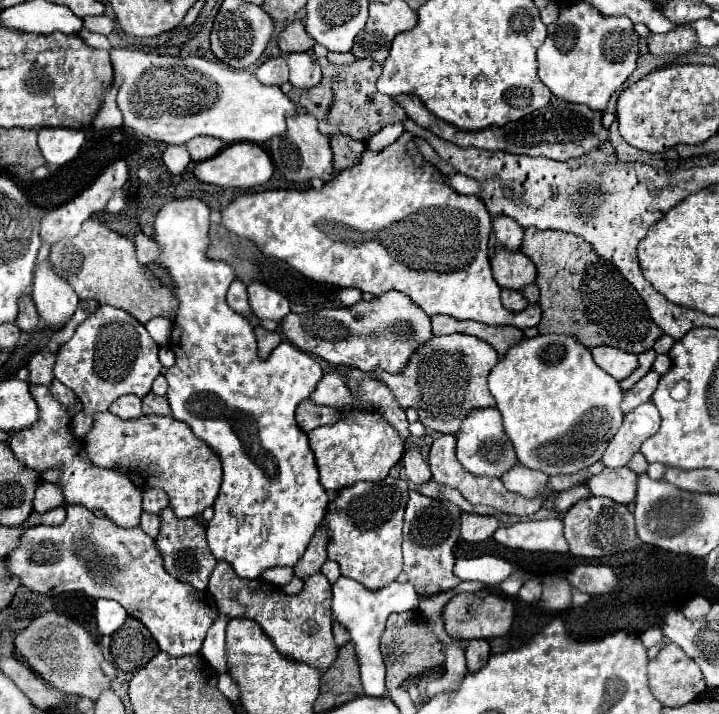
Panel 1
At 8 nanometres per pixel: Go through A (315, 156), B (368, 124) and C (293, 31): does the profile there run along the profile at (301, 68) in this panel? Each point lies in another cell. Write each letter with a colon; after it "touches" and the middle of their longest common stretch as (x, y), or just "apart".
A: apart
B: touches (318, 83)
C: touches (298, 51)

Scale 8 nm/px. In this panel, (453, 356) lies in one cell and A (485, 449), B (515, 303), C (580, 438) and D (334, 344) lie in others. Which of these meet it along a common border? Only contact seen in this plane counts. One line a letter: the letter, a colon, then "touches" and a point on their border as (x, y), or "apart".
A: touches (468, 411)
B: apart
C: touches (487, 384)
D: touches (407, 362)

